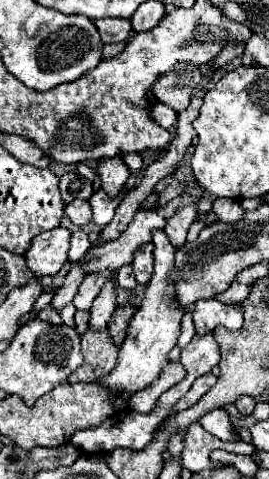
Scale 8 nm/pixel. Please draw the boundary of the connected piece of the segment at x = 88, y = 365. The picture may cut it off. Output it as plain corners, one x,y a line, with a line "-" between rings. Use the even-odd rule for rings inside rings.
87,331
81,335
83,365
69,375
69,383
93,383
109,373
117,363
117,347
105,331

